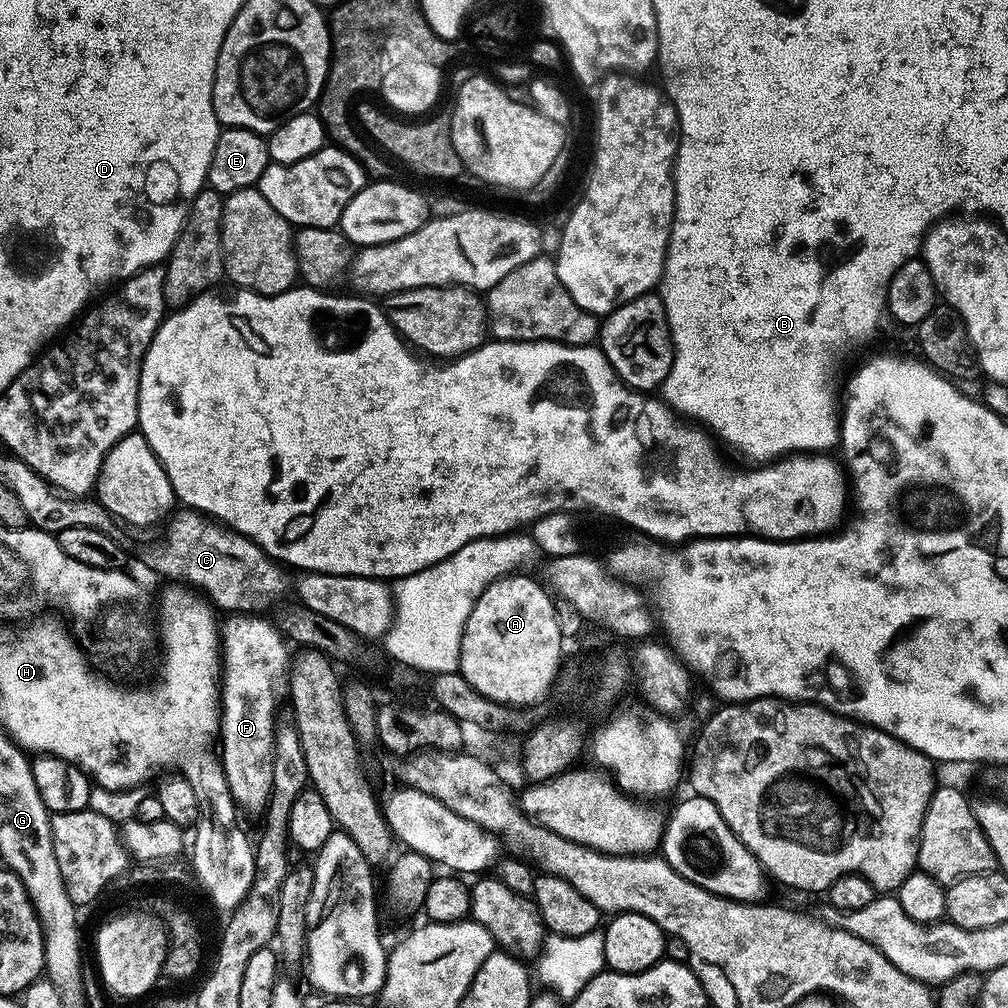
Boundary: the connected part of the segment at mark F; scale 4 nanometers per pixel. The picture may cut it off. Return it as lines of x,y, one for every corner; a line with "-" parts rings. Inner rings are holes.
232,614
227,617
228,621
223,621
222,627
219,629
220,643
222,645
222,689
220,692
220,734
218,737
218,759
222,765
222,773
224,779
229,782
230,794
233,795
233,802
236,803
237,809
241,813
257,812
263,813
268,806
268,799
271,798
271,783
274,779
274,748
275,748
275,730
277,725
277,715
273,713
276,710
276,683
281,683
282,677
285,675
286,669
290,664
289,645
286,643
285,637
280,635
280,629
271,619
263,618
260,614

